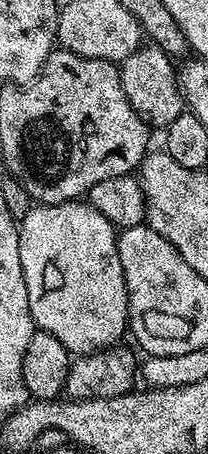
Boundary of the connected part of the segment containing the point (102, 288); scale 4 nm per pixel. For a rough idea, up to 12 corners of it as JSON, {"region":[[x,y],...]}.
{"region":[[82,199],[19,224],[38,331],[72,354],[129,328],[116,225]]}

